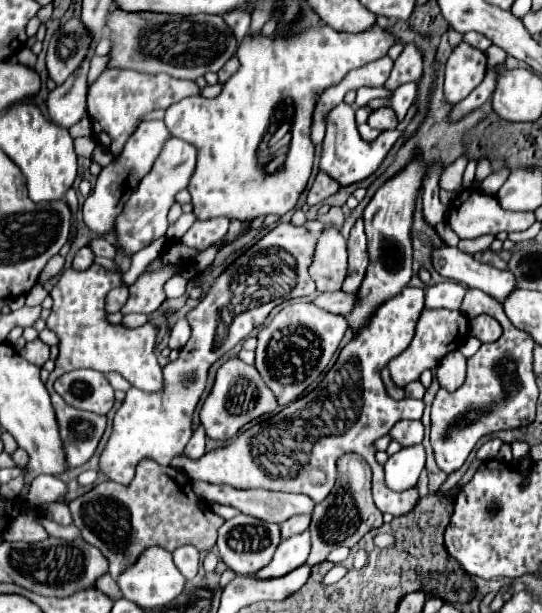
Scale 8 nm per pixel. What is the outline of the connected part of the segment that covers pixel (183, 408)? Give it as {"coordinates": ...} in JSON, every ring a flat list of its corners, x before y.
{"coordinates":[[277,223,275,229,215,279,207,297,187,313,193,335,179,351,179,359,163,369,163,389,159,393,145,393,135,387,127,391,123,405,115,413,107,447,101,453,99,465,103,475,117,483,131,483,139,461,153,459,159,465,169,465,175,455,183,453,193,435,191,417,205,389,209,367,237,343,245,341,273,307,293,297,313,295,315,283,309,277,309,265,315,255,315,245,317,237,311,235,307,227]]}

